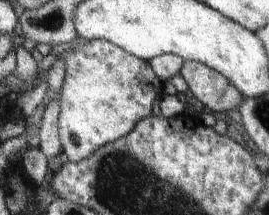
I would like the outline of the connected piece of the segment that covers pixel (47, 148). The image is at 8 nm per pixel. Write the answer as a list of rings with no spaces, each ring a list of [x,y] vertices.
[[[58,90],[49,94],[45,102],[43,121],[41,122],[40,150],[47,156],[47,160],[63,154],[63,148],[59,139],[59,112],[61,94]]]

